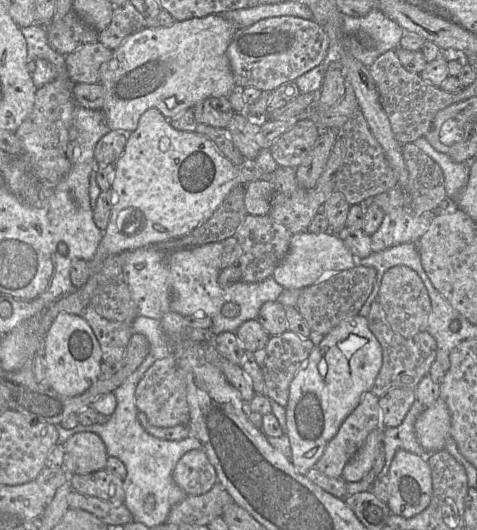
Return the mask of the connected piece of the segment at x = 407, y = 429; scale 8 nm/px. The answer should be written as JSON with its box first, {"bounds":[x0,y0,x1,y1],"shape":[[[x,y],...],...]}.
{"bounds":[373,400,431,486],"shape":[[[416,400],[399,426],[384,429],[385,464],[381,473],[375,479],[373,486],[375,483],[380,483],[380,481],[387,481],[392,460],[399,449],[404,449],[428,461],[431,453],[423,449],[418,443],[414,429],[417,417],[425,408]]]}

